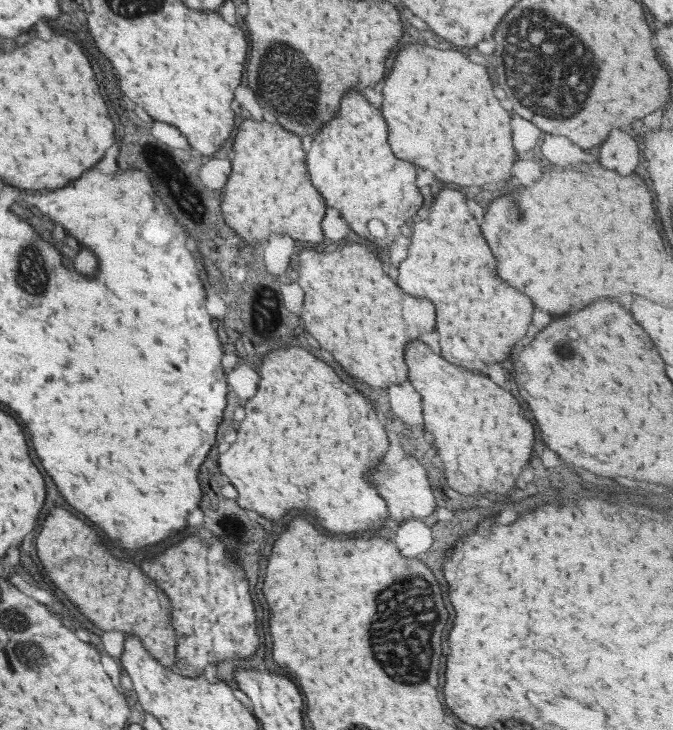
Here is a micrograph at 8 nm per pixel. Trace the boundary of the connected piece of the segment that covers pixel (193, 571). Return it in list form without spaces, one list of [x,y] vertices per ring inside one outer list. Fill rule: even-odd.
[[[188,536],[156,558],[142,562],[142,570],[172,602],[172,624],[177,636],[175,664],[179,674],[200,677],[208,664],[222,662],[224,665],[224,660],[250,658],[256,654],[260,638],[248,580],[244,570],[228,558],[218,538],[202,542],[198,536]]]

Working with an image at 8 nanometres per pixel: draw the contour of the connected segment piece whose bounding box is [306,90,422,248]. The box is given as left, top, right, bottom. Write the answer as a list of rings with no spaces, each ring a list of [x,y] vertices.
[[[348,92],[340,106],[338,118],[322,128],[306,156],[312,184],[324,196],[326,204],[342,214],[350,230],[380,248],[386,248],[386,244],[390,248],[400,234],[400,224],[412,218],[422,206],[422,194],[414,184],[416,166],[400,162],[392,154],[388,126],[380,110],[374,110],[362,94]]]

